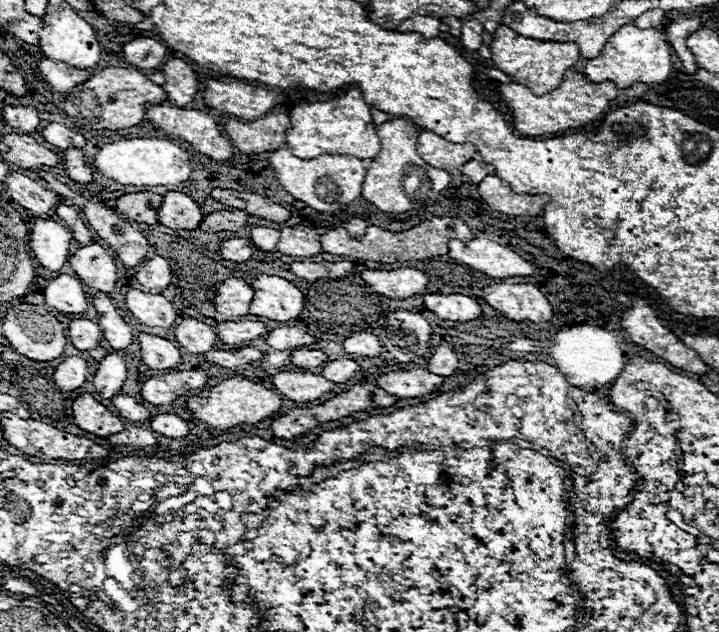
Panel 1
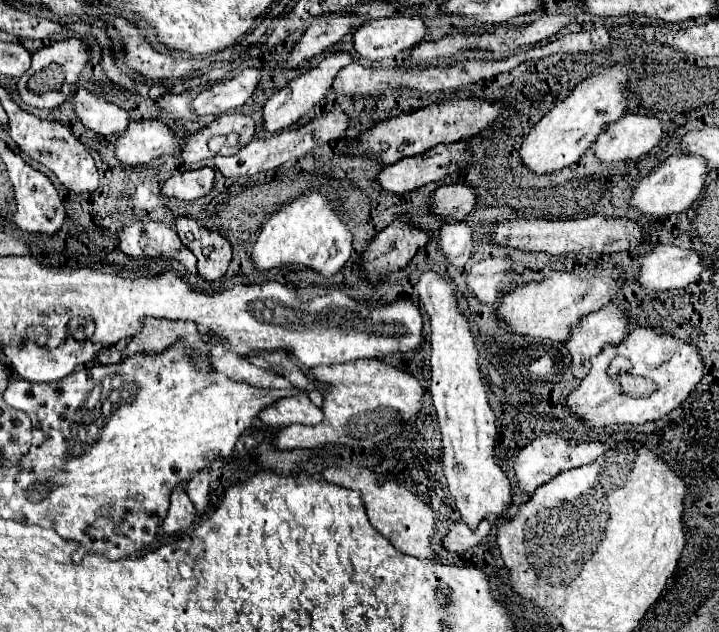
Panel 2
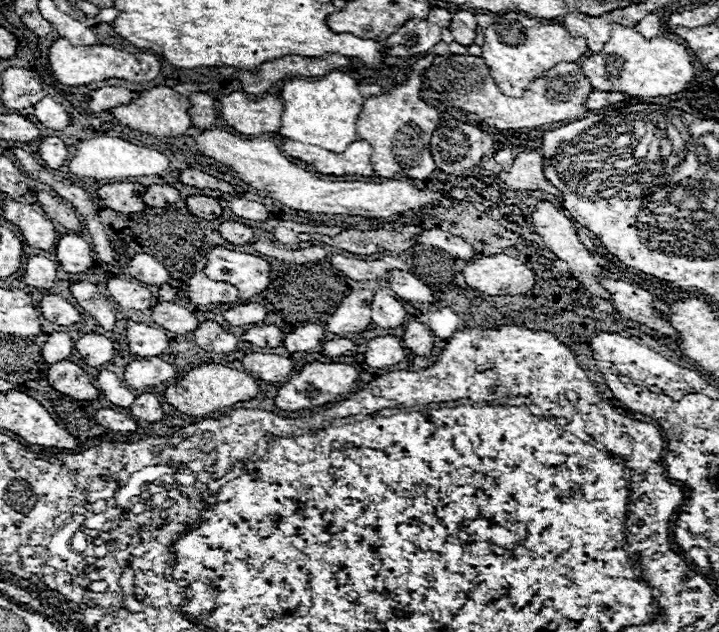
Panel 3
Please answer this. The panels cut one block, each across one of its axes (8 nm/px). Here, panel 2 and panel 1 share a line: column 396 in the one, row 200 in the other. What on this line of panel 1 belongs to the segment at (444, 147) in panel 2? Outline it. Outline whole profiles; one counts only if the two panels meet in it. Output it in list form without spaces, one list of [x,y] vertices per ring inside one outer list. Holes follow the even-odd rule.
[[[174,190],[162,196],[162,206],[158,208],[158,222],[162,226],[168,226],[172,230],[194,230],[198,228],[202,218],[204,216],[198,204],[190,196]]]

